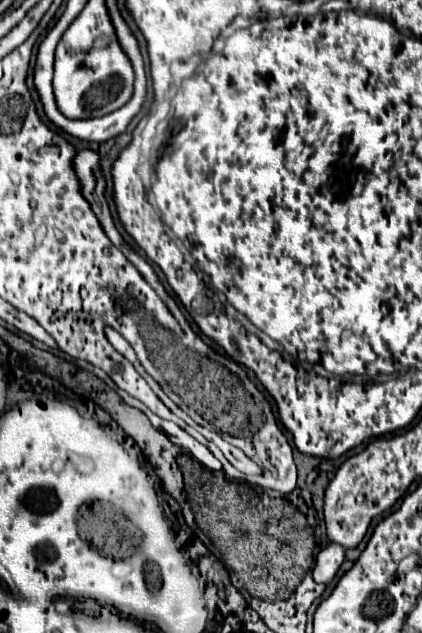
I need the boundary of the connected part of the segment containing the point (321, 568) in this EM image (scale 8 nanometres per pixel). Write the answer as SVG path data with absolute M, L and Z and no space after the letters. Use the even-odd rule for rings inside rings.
M329 544L327 548L323 548L315 560L315 568L313 568L313 580L317 584L329 584L333 580L333 576L337 574L339 566L343 564L345 558L345 550L337 544Z

